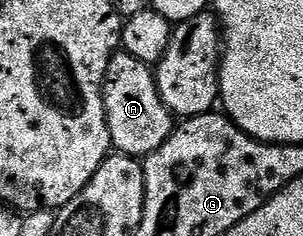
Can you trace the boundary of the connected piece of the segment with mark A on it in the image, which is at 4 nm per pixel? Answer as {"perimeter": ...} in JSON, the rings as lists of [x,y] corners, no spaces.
{"perimeter":[[[120,50],[109,62],[103,101],[111,143],[122,155],[146,158],[170,138],[173,117],[161,98],[152,65],[133,58],[133,54]]]}

